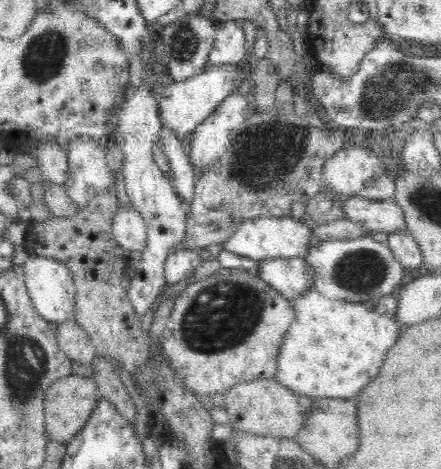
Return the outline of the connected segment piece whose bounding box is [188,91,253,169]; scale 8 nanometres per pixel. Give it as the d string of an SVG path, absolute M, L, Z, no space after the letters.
M230 93L208 118L199 124L190 138L189 161L192 166L207 168L227 150L234 132L251 114L251 96Z

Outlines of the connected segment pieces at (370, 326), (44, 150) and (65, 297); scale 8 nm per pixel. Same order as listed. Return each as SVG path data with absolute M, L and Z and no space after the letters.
M311 289L296 296L292 304L296 318L280 346L278 371L273 378L309 397L356 399L376 378L386 354L403 331L396 319L396 294L352 303L331 301Z
M48 144L36 150L38 156L38 169L42 173L42 177L48 179L49 182L59 185L64 184L68 177L68 155L63 144Z
M31 256L22 266L29 298L36 312L48 322L61 322L74 318L76 288L71 271L63 262L54 258Z

